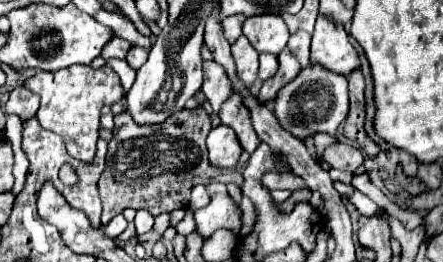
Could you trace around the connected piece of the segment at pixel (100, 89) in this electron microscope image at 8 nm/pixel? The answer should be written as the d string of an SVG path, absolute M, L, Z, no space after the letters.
M75 64L58 72L38 72L34 78L26 80L24 86L40 96L38 122L62 136L72 158L92 164L100 130L100 110L104 104L122 100L122 84L118 74L107 66L94 70L87 65Z

